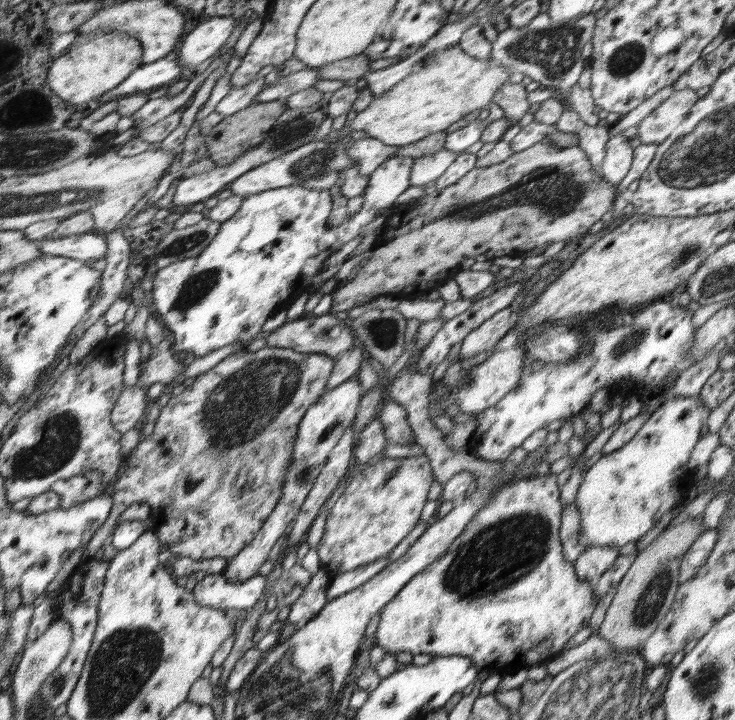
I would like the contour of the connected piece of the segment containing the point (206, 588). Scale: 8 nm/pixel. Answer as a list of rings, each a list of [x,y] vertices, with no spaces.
[[[223,572],[209,574],[193,588],[194,600],[200,606],[226,611],[230,608],[252,610],[264,598],[265,576],[254,575],[244,582],[227,579]]]

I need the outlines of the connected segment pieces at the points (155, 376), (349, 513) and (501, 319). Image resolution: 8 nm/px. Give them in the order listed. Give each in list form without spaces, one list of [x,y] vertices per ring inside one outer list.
[[[167,339],[160,341],[158,346],[152,346],[152,354],[148,359],[148,365],[139,376],[140,386],[146,388],[158,382],[168,385],[183,372],[184,363],[181,362],[180,357],[171,354],[171,348],[172,342]]]
[[[425,454],[404,458],[386,457],[360,471],[329,510],[325,520],[324,533],[316,547],[321,570],[324,570],[331,580],[336,575],[356,570],[389,555],[420,522],[422,508],[428,500],[427,494],[434,481],[429,458]]]
[[[503,308],[466,335],[460,346],[459,359],[490,350],[514,325],[514,312]]]

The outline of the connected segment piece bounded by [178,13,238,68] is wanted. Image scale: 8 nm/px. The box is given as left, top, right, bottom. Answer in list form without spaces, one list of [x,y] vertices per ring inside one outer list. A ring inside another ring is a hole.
[[[235,13],[228,17],[209,17],[197,21],[197,26],[186,33],[178,52],[183,68],[194,67],[219,52],[236,26]]]

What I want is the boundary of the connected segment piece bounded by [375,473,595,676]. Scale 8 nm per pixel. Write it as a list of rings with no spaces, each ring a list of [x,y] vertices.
[[[554,473],[546,476],[534,476],[528,479],[513,480],[505,484],[488,502],[478,514],[468,523],[468,526],[460,533],[454,542],[443,552],[432,564],[429,564],[412,577],[401,589],[391,602],[383,607],[380,614],[380,624],[375,633],[375,642],[382,647],[386,654],[410,651],[414,654],[430,654],[436,657],[464,656],[472,659],[472,665],[478,671],[494,669],[503,672],[503,676],[519,671],[532,664],[543,664],[554,658],[564,645],[582,629],[589,626],[590,617],[594,613],[593,586],[589,581],[577,579],[573,563],[564,558],[561,540],[559,539],[559,528],[561,527],[561,511],[563,506],[560,500],[561,487],[556,483]]]

